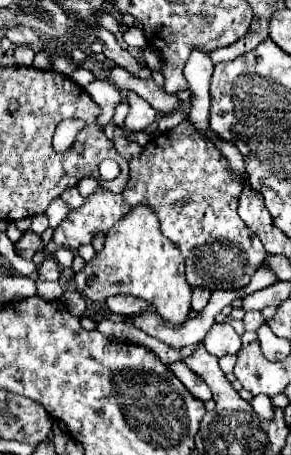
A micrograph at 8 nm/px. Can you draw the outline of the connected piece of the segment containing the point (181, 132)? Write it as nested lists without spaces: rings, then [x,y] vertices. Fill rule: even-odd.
[[[185,120],[177,128],[155,136],[129,166],[131,178],[123,194],[111,194],[99,188],[79,210],[69,212],[55,228],[53,242],[71,250],[91,244],[97,234],[107,234],[113,224],[123,220],[135,206],[149,206],[161,222],[163,236],[193,260],[185,272],[191,288],[207,288],[209,292],[245,288],[267,258],[267,250],[257,234],[253,234],[239,218],[237,206],[241,186],[227,170],[227,162],[215,156],[215,148],[211,148],[211,144],[207,144],[207,140],[203,140]],[[185,228],[189,230],[189,236],[197,230],[197,246],[185,248],[181,244]]]

